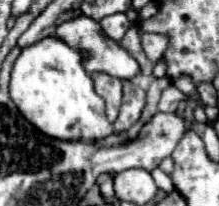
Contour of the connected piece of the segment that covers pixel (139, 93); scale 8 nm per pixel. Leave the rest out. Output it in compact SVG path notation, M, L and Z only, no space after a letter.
M125 81L123 83L123 105L121 105L121 113L117 117L117 121L113 123L113 129L117 133L127 131L133 123L139 121L143 109L145 109L145 99L147 93L133 81Z

